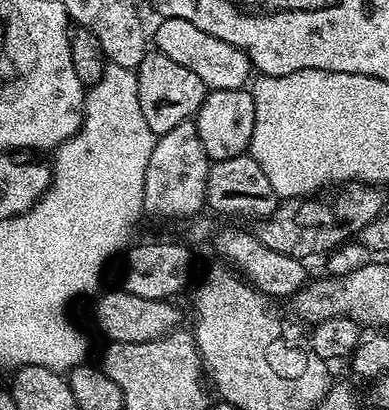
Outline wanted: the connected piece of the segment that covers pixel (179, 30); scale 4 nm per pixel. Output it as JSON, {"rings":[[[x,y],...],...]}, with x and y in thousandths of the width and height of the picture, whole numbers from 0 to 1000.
{"rings":[[[427,44],[409,59],[401,93],[396,83],[398,120],[468,156],[468,166],[488,166],[488,176],[499,176],[535,220],[625,220],[640,207],[653,163],[630,132],[602,117],[602,107],[581,107],[581,98],[540,88],[540,78],[519,78],[519,68],[488,59],[488,49]]]}

